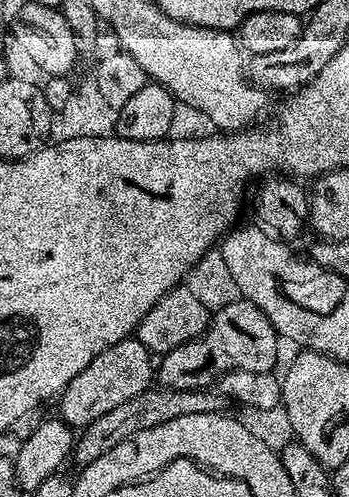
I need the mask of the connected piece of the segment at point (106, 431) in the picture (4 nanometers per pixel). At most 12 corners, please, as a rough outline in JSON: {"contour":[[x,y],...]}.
{"contour":[[150,387],[76,434],[72,464],[95,463],[135,431],[219,413],[212,388]]}

